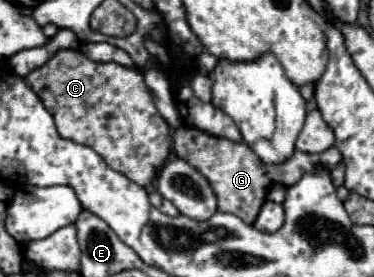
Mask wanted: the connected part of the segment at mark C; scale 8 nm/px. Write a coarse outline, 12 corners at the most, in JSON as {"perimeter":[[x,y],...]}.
{"perimeter":[[59,50],[25,82],[63,138],[139,186],[171,128],[137,68]]}

